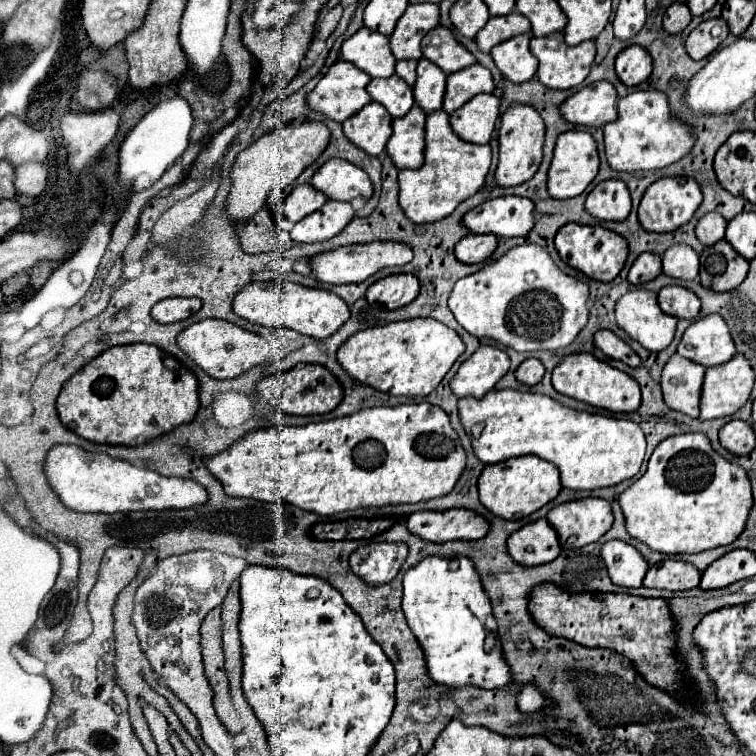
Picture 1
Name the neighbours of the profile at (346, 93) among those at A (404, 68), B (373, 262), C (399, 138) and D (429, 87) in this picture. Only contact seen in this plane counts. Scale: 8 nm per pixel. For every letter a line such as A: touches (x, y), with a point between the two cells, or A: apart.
A: apart
B: apart
C: apart
D: apart

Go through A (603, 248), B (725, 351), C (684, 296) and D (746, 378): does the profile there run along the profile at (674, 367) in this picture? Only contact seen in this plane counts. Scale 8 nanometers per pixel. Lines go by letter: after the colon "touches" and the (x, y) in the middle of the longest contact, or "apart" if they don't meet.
A: apart
B: touches (690, 359)
C: apart
D: touches (701, 392)

